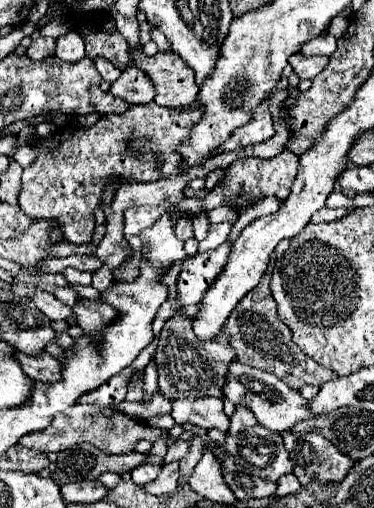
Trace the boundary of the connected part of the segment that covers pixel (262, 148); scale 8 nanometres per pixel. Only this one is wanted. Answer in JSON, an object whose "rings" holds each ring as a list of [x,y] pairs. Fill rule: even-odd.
{"rings":[[[274,125],[276,129],[276,135],[268,141],[262,141],[258,145],[250,145],[250,147],[244,147],[244,155],[254,155],[254,157],[274,157],[278,155],[280,151],[284,151],[284,143],[288,139],[288,127],[286,125]]]}

